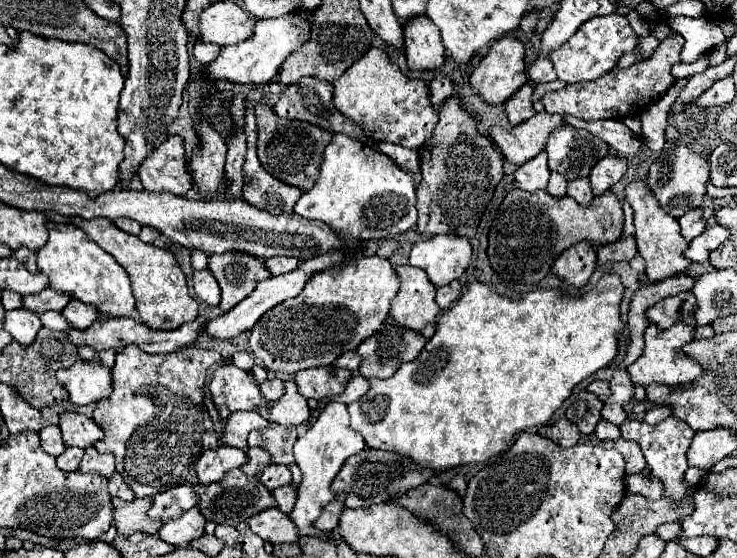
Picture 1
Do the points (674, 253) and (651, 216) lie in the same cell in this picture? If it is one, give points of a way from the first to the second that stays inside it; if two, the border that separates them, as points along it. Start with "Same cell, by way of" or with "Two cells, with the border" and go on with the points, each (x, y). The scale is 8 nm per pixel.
Same cell, by way of (662, 235)

